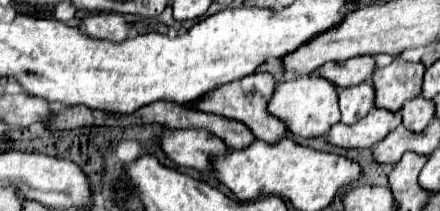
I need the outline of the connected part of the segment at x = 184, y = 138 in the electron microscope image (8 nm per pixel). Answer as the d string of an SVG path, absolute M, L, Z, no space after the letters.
M166 129L160 135L160 149L176 165L200 171L210 167L210 155L224 155L230 151L224 141L204 129Z

